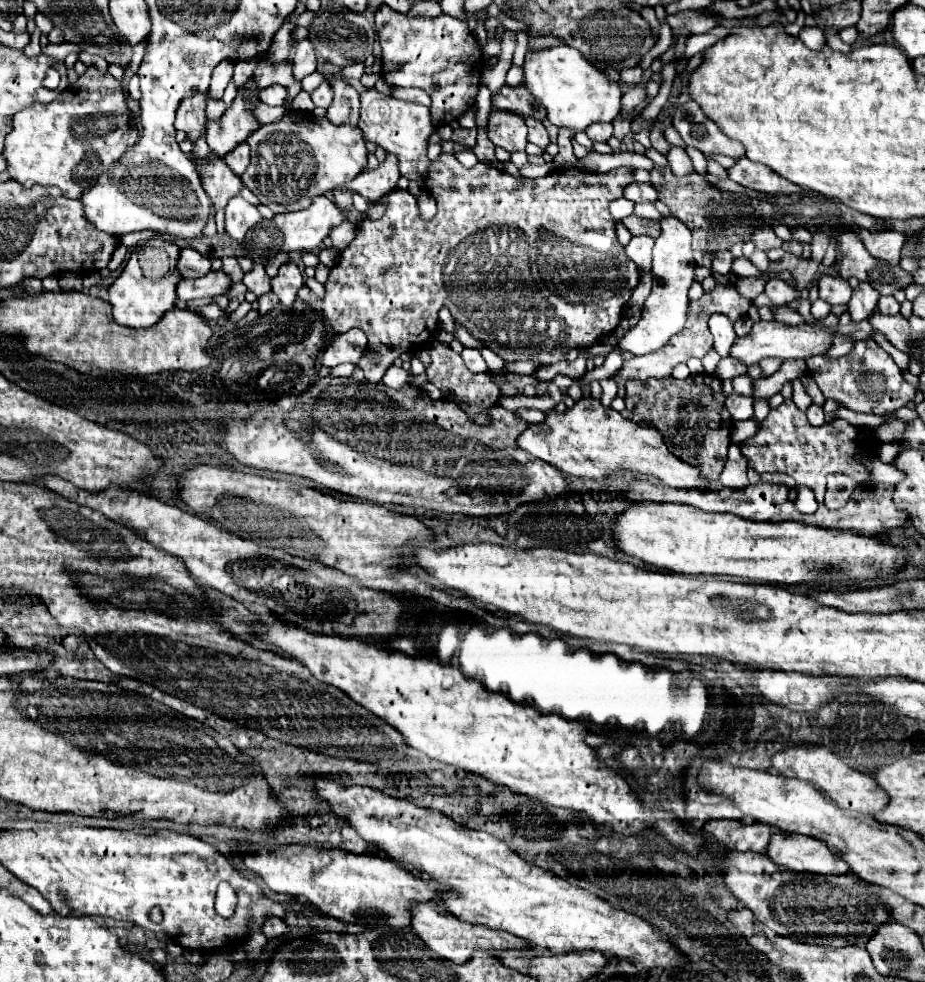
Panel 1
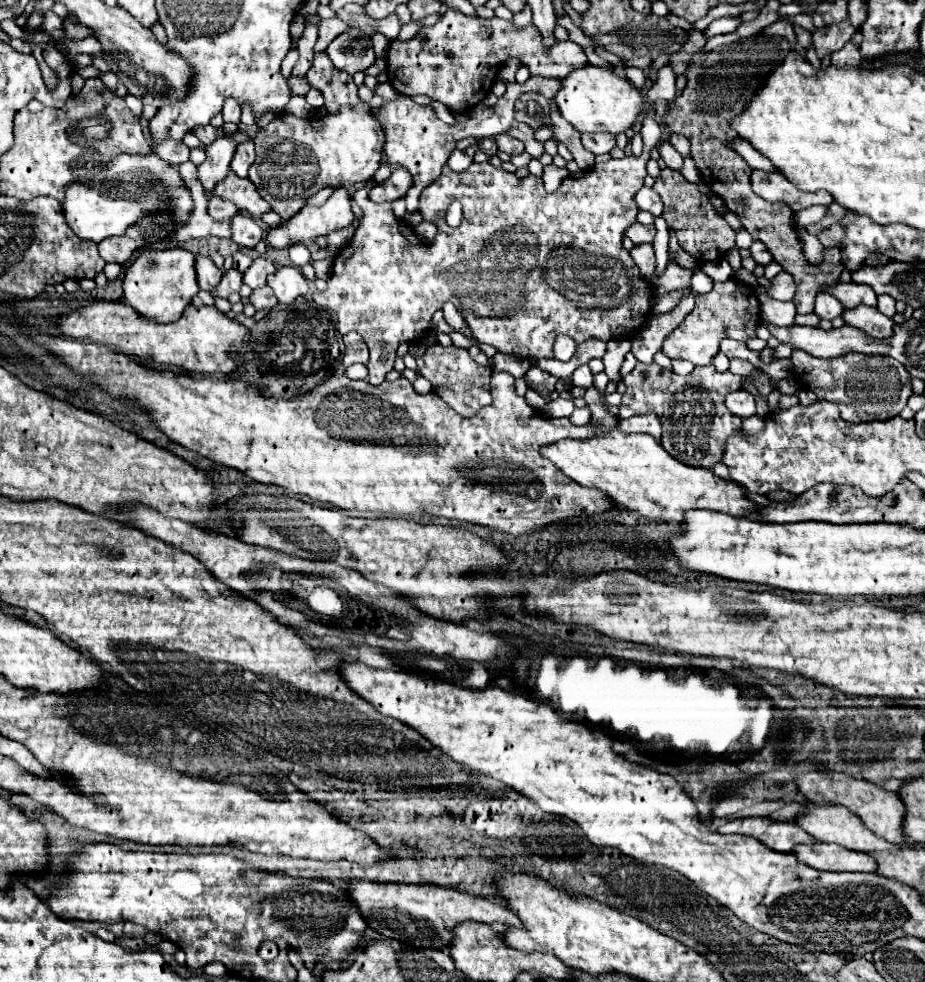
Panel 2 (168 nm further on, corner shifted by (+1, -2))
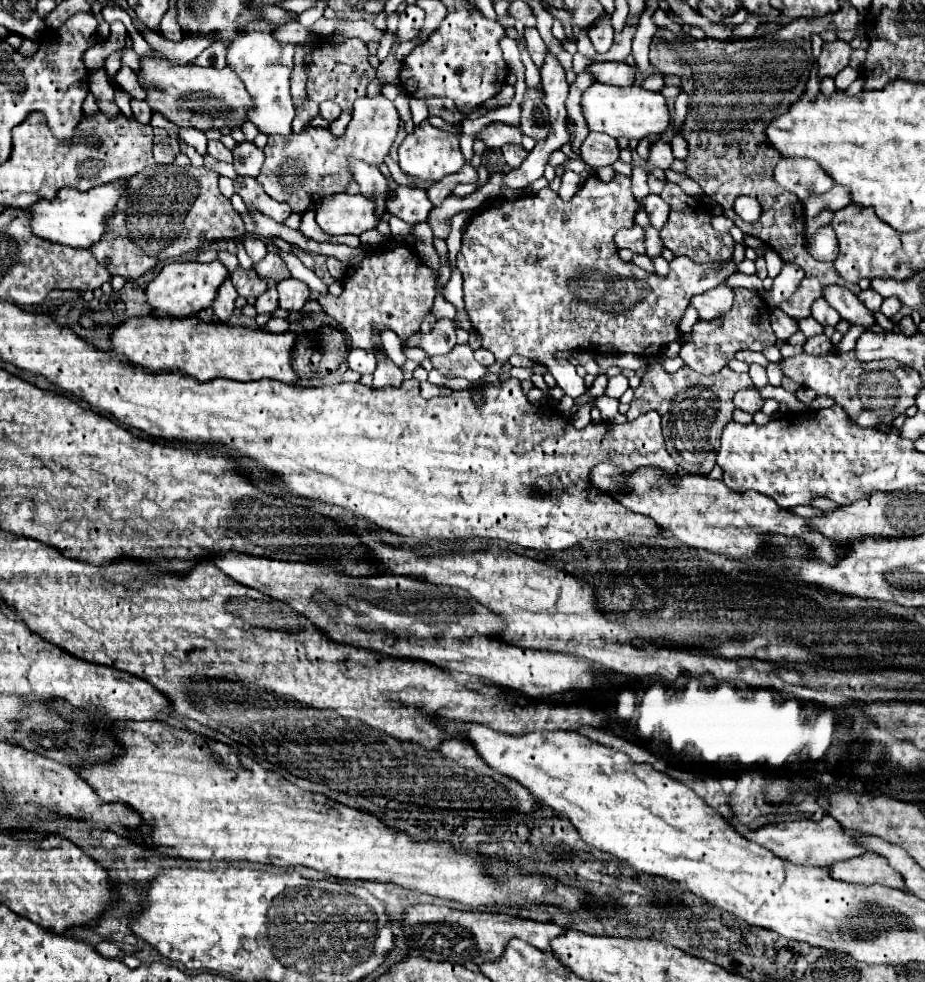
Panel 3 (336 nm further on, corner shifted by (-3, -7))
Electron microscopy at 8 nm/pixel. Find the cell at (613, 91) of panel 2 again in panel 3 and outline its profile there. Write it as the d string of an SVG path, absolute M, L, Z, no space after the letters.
M593 83L583 93L583 113L585 113L587 125L591 131L601 131L615 139L619 139L619 137L627 137L627 139L655 137L655 135L665 133L665 129L671 121L667 99L661 93L645 91L639 85L615 87L615 85L605 85L605 83Z

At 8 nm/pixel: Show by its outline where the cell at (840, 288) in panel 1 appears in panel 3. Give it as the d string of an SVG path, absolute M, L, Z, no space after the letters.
M817 299L813 303L813 309L811 311L813 311L813 319L819 321L821 325L833 325L835 327L841 321L839 313L825 299Z

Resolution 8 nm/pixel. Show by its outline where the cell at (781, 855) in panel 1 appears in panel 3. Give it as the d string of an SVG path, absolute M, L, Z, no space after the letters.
M865 853L849 861L839 861L831 867L831 875L847 883L859 883L859 885L881 883L893 889L905 889L903 877L885 861L885 857L877 853Z

